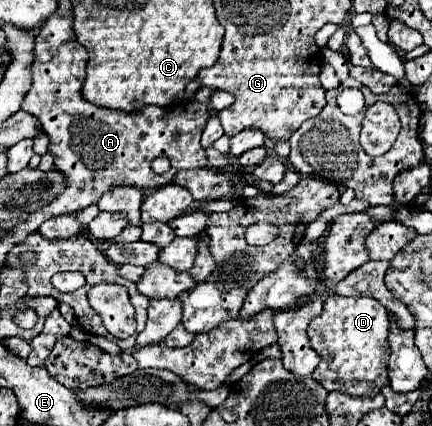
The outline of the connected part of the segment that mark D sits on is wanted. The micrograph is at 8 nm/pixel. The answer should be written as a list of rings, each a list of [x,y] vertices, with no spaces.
[[[327,297],[323,313],[315,317],[307,329],[311,347],[315,347],[321,355],[321,363],[313,371],[313,379],[329,391],[341,391],[351,397],[375,397],[383,385],[389,385],[389,325],[389,313],[377,299]]]

